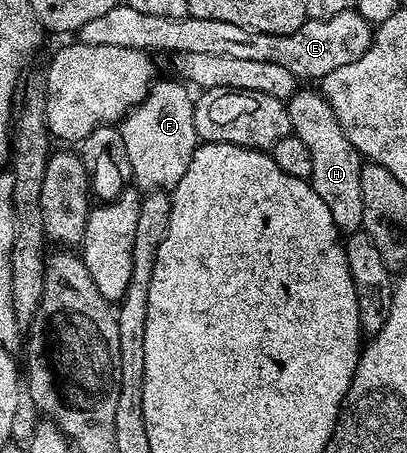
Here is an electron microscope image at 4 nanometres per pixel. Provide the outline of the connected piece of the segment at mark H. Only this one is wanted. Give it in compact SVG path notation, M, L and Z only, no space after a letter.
M298 89L286 103L286 112L290 118L292 133L304 141L308 153L312 153L312 177L308 180L311 189L320 193L320 201L328 205L332 221L343 236L362 230L364 200L360 198L360 173L364 162L358 150L344 137L332 105L322 96L321 90L303 91Z

